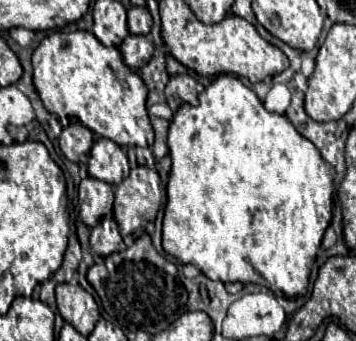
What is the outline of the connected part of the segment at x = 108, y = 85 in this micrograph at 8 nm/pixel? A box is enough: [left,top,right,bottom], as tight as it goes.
[33,31,155,147]

